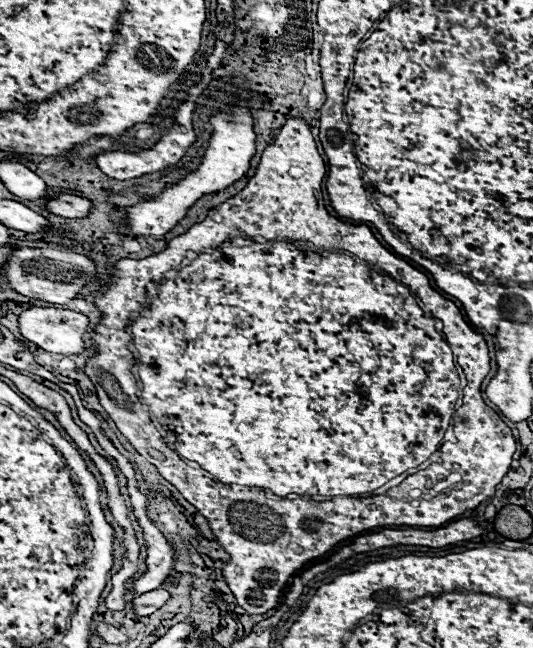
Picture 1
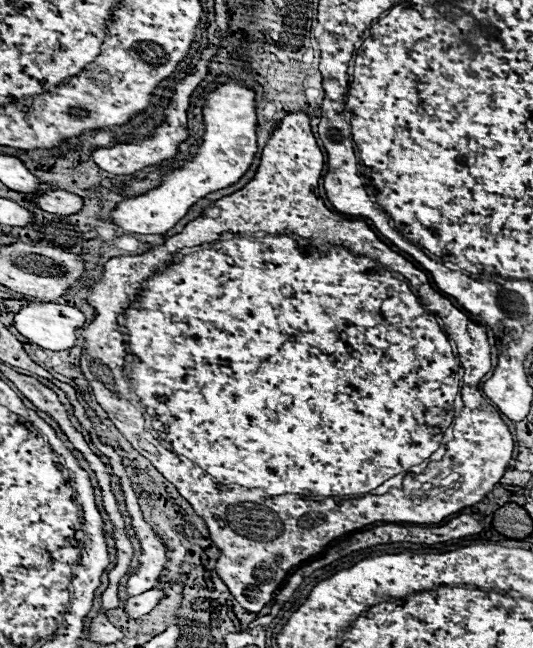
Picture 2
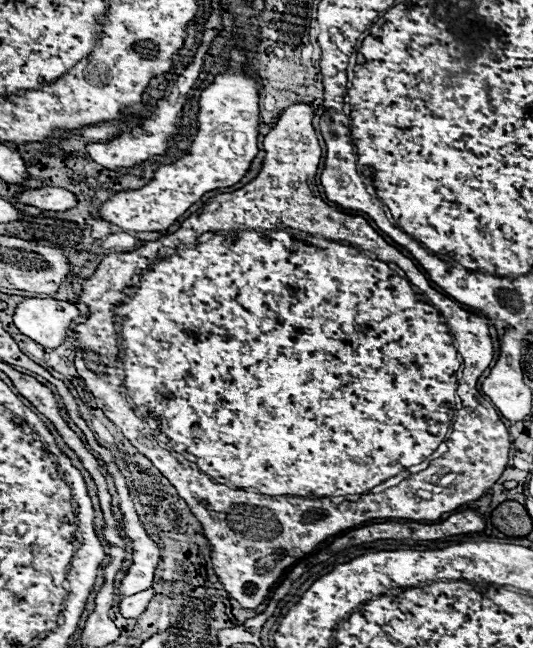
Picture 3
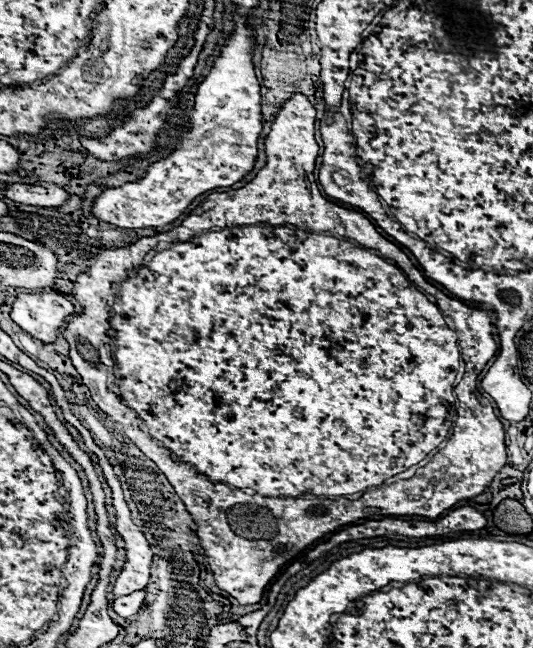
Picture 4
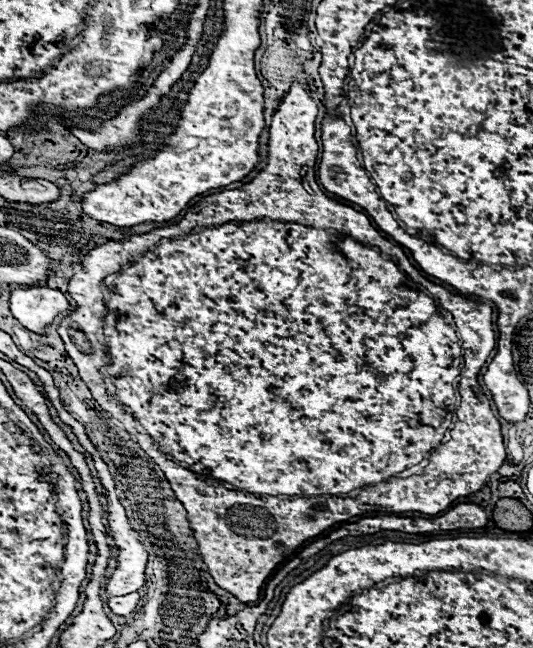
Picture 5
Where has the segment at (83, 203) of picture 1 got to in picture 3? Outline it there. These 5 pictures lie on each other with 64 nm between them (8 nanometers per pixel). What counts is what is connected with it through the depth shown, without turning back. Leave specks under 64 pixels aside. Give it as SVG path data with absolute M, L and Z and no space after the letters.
M56 186L22 188L16 194L16 200L22 204L36 206L40 210L54 210L54 212L64 212L76 204L76 196L72 192Z

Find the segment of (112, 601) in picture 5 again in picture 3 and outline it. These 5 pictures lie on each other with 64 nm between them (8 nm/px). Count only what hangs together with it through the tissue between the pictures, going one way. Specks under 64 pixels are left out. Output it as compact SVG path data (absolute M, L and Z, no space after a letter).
M152 588L138 592L138 594L132 594L132 596L122 596L122 600L118 602L118 610L124 618L138 618L146 610L152 596L154 596Z

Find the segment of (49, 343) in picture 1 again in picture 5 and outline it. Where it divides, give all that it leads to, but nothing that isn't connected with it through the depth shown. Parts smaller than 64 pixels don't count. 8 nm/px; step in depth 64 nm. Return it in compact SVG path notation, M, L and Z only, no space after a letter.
M24 286L14 288L10 294L10 310L14 318L28 330L44 334L44 326L70 308L66 296L48 286Z

